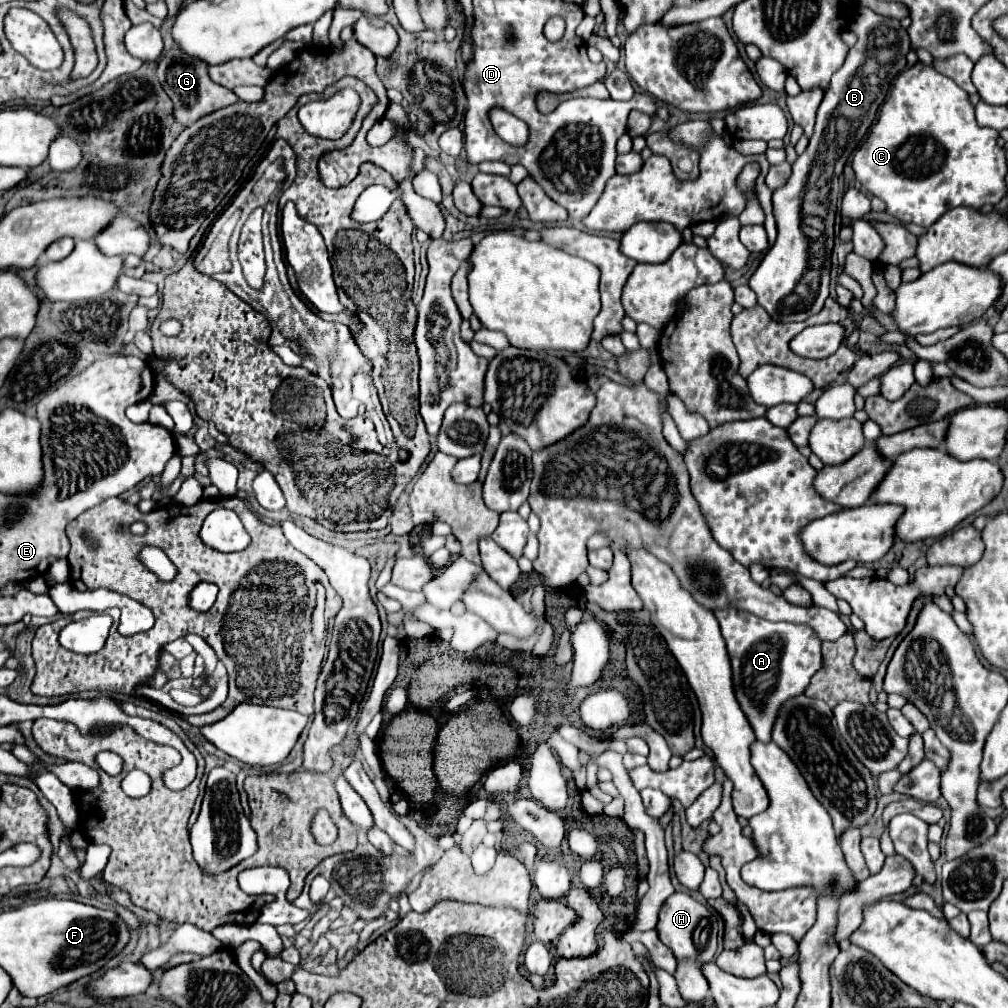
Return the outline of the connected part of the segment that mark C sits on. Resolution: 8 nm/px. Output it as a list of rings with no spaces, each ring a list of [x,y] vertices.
[[[915,63],[895,79],[887,101],[879,109],[877,121],[857,149],[851,165],[863,189],[879,197],[887,205],[889,215],[929,227],[953,207],[981,209],[987,203],[997,205],[1005,197],[1007,161],[1005,151],[995,141],[997,135],[997,131],[977,125],[969,95],[953,79],[941,75],[933,67]]]

